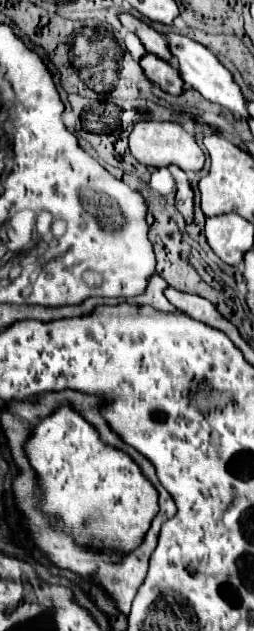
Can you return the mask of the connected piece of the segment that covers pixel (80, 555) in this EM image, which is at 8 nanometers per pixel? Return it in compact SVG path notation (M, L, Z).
M100 427L98 433L100 433L100 439L102 439L104 443L108 443L108 445L112 445L112 447L122 449L124 453L128 453L128 455L134 459L134 463L140 467L142 475L144 475L144 477L154 485L154 489L158 491L158 503L160 503L160 509L158 509L156 517L152 519L152 525L150 525L148 533L144 535L142 543L140 543L134 551L124 553L124 555L118 555L118 551L114 551L114 549L100 549L100 547L94 547L94 545L82 545L82 547L78 547L78 545L74 543L74 539L68 537L68 533L64 533L64 531L60 531L60 529L58 529L52 537L50 537L50 535L32 537L32 533L30 533L30 539L34 541L34 545L36 545L40 551L44 551L44 553L48 555L48 559L50 559L56 567L70 569L70 571L74 571L74 573L92 573L92 575L98 575L98 581L100 581L102 587L112 595L116 607L118 607L124 615L128 615L128 613L130 613L132 599L136 597L138 587L140 587L140 585L144 583L144 579L146 579L146 573L148 573L148 561L150 561L152 551L156 549L160 527L162 527L162 523L164 523L166 519L174 517L174 513L176 513L176 505L174 505L174 499L170 497L170 493L160 485L160 481L158 481L156 471L152 469L152 465L150 465L140 453L136 453L132 447L128 447L124 441L120 441L120 437L116 437L110 429L104 431L104 429Z

